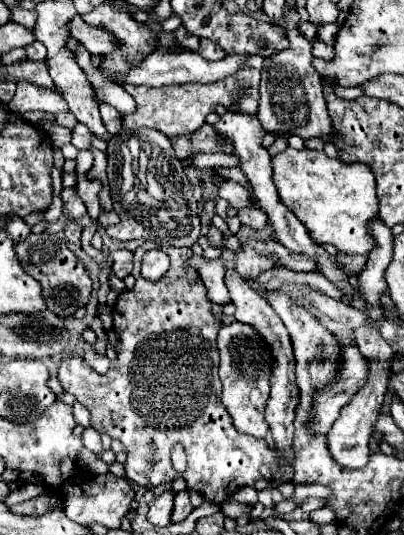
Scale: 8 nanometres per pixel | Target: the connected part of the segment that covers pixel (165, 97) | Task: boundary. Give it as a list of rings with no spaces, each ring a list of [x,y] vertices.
[[[247,66],[243,68],[243,72],[239,74],[247,74],[247,86],[239,80],[235,80],[233,76],[229,76],[227,80],[219,80],[219,84],[175,84],[175,86],[163,86],[163,88],[147,88],[147,86],[131,86],[125,84],[123,88],[135,98],[137,102],[137,112],[133,114],[123,114],[121,122],[123,128],[127,130],[135,130],[135,128],[155,128],[163,134],[167,134],[169,138],[177,138],[177,136],[191,136],[197,128],[205,124],[207,114],[214,112],[217,104],[231,108],[235,102],[235,92],[239,90],[243,96],[249,96],[249,110],[257,110],[259,106],[259,70]]]

